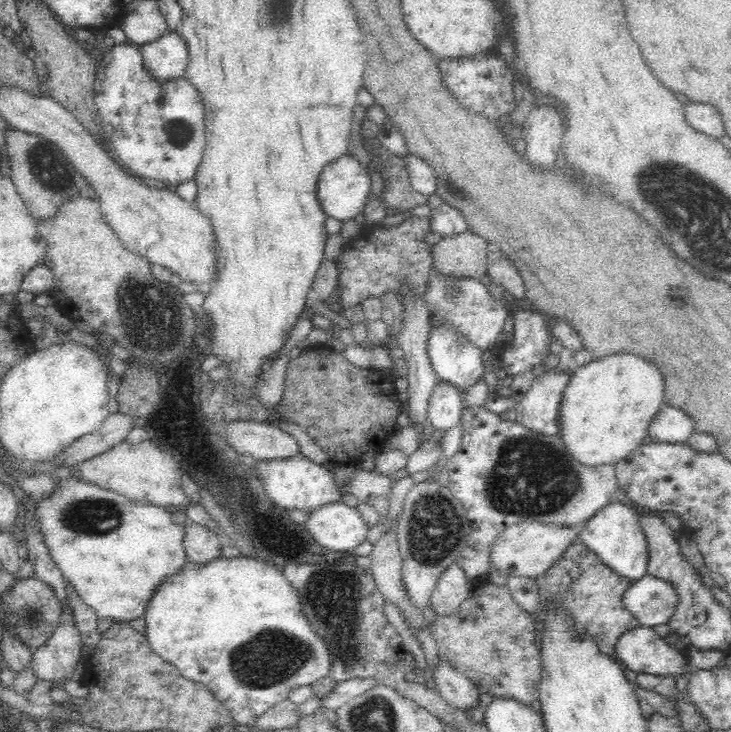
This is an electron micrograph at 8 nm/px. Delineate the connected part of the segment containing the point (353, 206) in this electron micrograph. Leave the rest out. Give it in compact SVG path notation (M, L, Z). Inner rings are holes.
M346 152L327 164L319 177L318 197L326 216L337 218L344 222L358 216L366 206L368 195L371 193L371 172L360 164L356 156Z

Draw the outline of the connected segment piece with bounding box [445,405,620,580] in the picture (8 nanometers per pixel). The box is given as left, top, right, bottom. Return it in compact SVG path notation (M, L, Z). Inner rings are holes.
M483 405L474 406L469 408L467 406L462 408L461 411L461 425L462 425L462 442L460 448L456 454L451 456L446 462L445 468L447 469L449 480L448 485L453 496L464 505L467 510L470 532L468 534L468 544L466 548L462 549L460 558L456 561L464 567L464 574L468 580L475 579L486 572L492 572L492 546L495 538L498 538L499 534L506 530L509 526L518 524L519 522L536 521L536 522L558 522L568 523L568 525L581 527L589 518L592 518L599 510L602 510L604 506L614 502L615 499L620 497L619 488L617 486L616 478L616 465L614 463L598 463L597 465L590 465L590 463L582 463L567 450L565 439L560 437L560 434L556 436L550 436L547 434L536 433L526 426L516 422L514 419L504 420L501 419L498 414L492 414L483 409Z

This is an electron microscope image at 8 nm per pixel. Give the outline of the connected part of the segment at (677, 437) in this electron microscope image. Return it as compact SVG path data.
M664 404L654 416L648 430L652 442L687 442L694 432L692 417L678 407Z

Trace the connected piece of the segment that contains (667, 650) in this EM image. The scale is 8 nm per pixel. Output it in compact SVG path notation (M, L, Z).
M638 626L634 630L622 634L617 643L614 656L626 667L635 673L645 673L658 677L672 677L676 680L692 675L690 658L685 651L679 651L666 642L652 629L652 627Z

